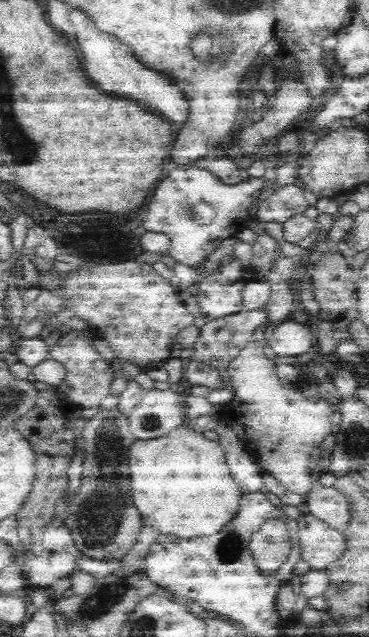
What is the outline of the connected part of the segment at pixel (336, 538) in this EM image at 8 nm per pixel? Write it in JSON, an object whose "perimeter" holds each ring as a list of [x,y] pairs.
{"perimeter":[[[301,509],[296,522],[301,560],[308,563],[311,570],[324,570],[344,551],[345,533],[321,521],[311,512]]]}

